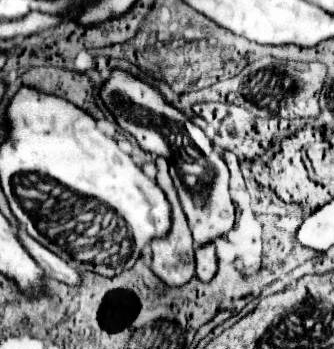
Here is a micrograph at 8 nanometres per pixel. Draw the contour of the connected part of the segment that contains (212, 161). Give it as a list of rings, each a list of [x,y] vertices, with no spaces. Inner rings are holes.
[[[122,70],[110,72],[102,88],[102,98],[122,130],[132,134],[144,150],[170,160],[174,186],[194,236],[194,248],[224,236],[234,226],[234,202],[228,190],[230,170],[224,158],[214,152],[214,146],[204,130],[192,124],[180,110],[166,104],[156,88]]]

